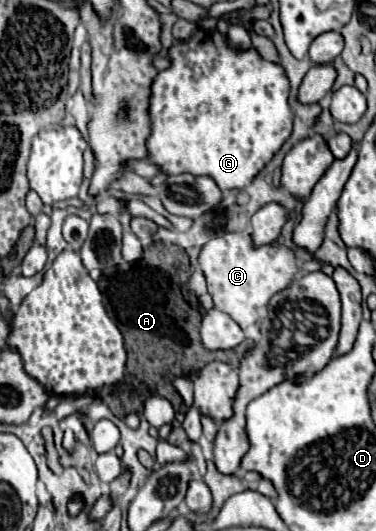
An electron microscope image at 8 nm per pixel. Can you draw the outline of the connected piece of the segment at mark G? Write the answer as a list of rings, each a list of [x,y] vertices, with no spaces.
[[[197,29],[193,33],[191,39],[183,41],[183,43],[175,43],[171,49],[169,49],[169,57],[171,57],[171,67],[167,71],[161,71],[153,85],[151,85],[151,125],[153,125],[153,133],[147,141],[147,147],[149,147],[149,155],[151,155],[151,161],[161,165],[161,169],[167,173],[167,175],[179,175],[179,173],[191,173],[191,175],[209,175],[223,191],[229,189],[229,187],[247,187],[255,177],[257,177],[257,171],[261,171],[261,167],[265,167],[265,163],[269,163],[269,159],[273,159],[273,155],[277,155],[277,151],[283,147],[283,143],[291,137],[291,131],[293,131],[293,111],[289,107],[289,79],[285,75],[285,69],[279,65],[279,63],[271,63],[271,61],[265,61],[257,55],[255,49],[249,49],[249,51],[235,51],[231,45],[227,45],[227,35],[221,35],[219,31],[203,31],[203,29]]]

